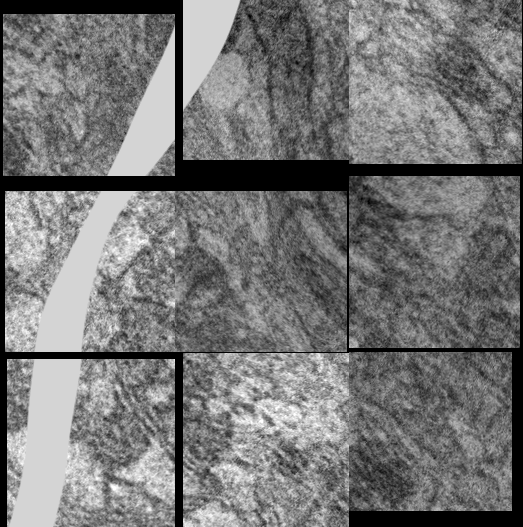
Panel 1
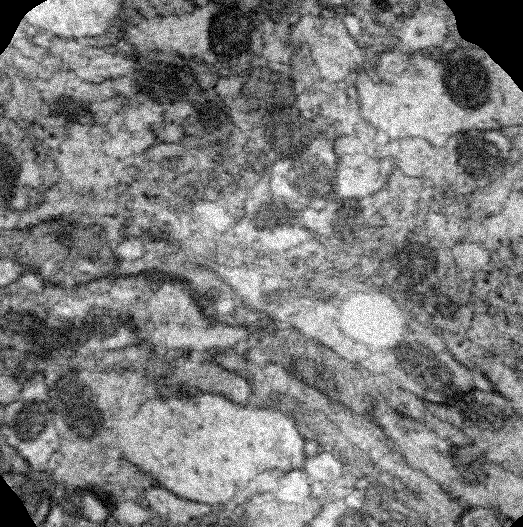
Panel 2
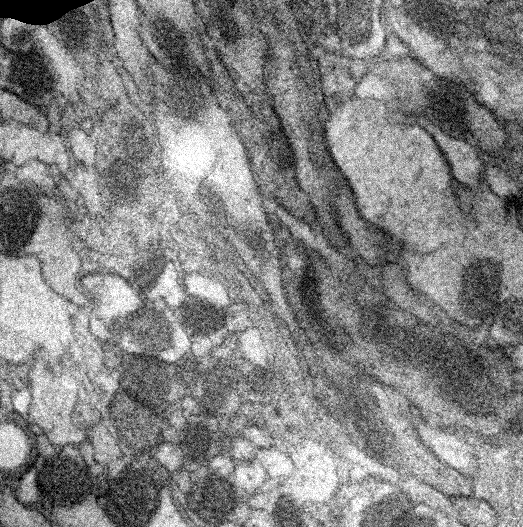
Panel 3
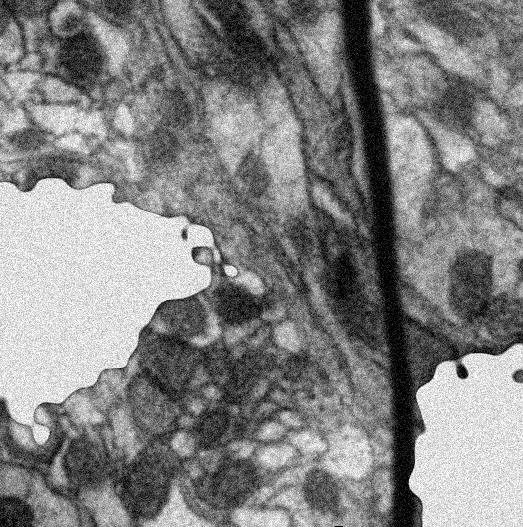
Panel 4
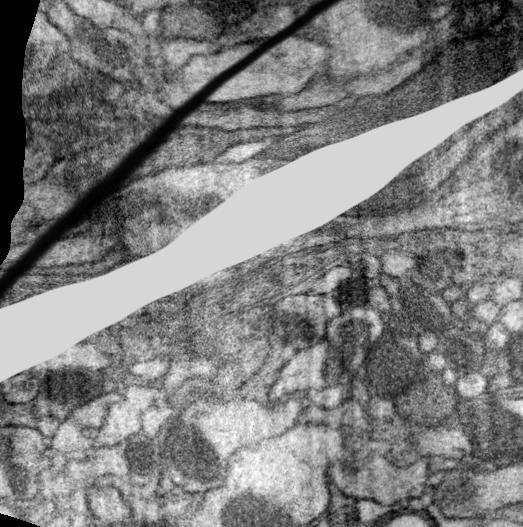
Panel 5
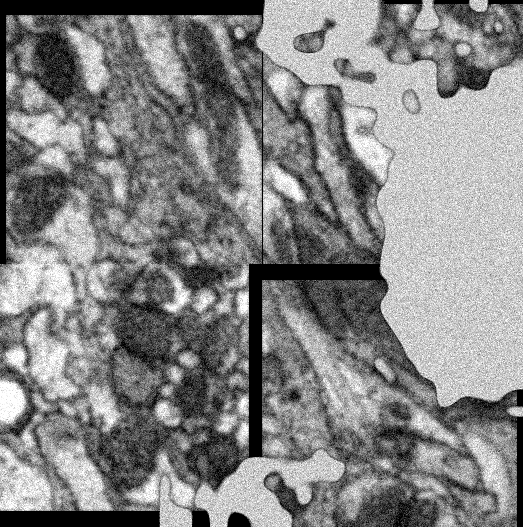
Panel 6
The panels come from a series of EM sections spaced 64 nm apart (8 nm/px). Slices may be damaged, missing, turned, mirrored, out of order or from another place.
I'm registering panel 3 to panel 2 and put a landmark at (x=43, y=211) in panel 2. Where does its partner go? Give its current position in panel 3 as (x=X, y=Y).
(x=376, y=466)

